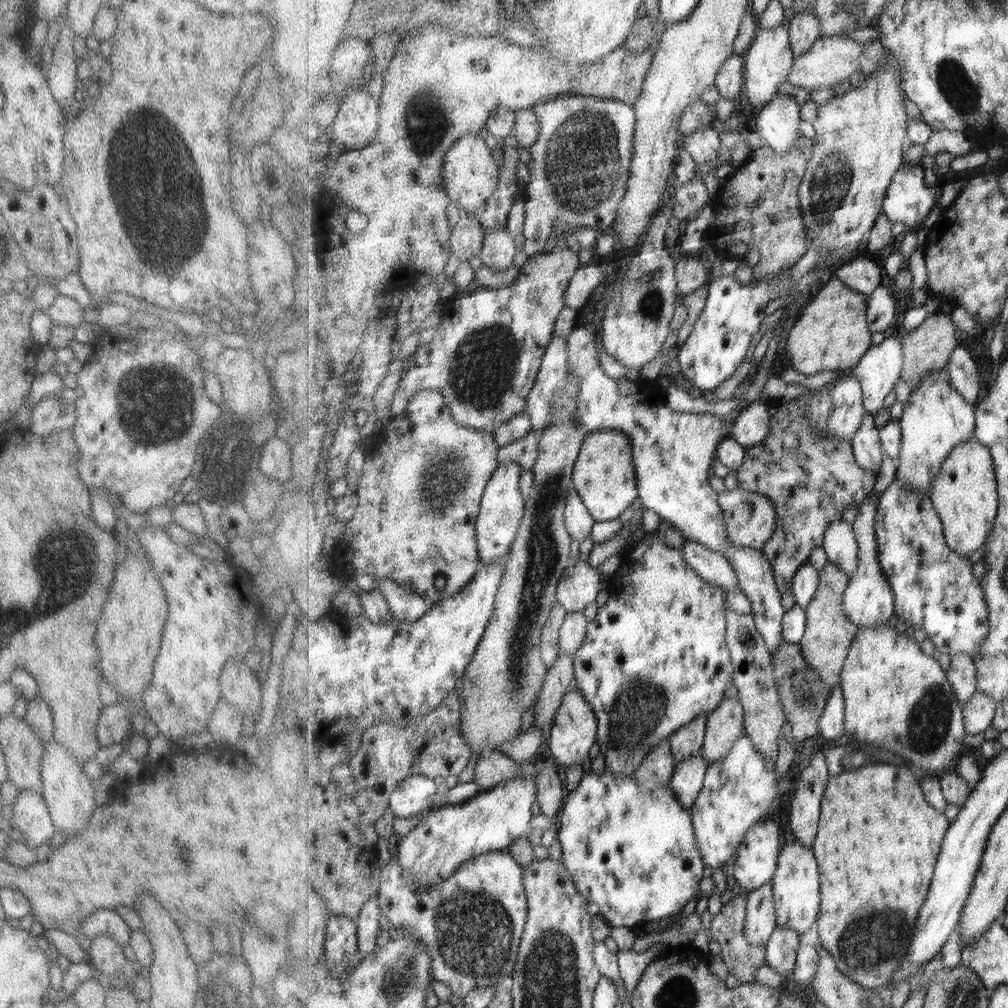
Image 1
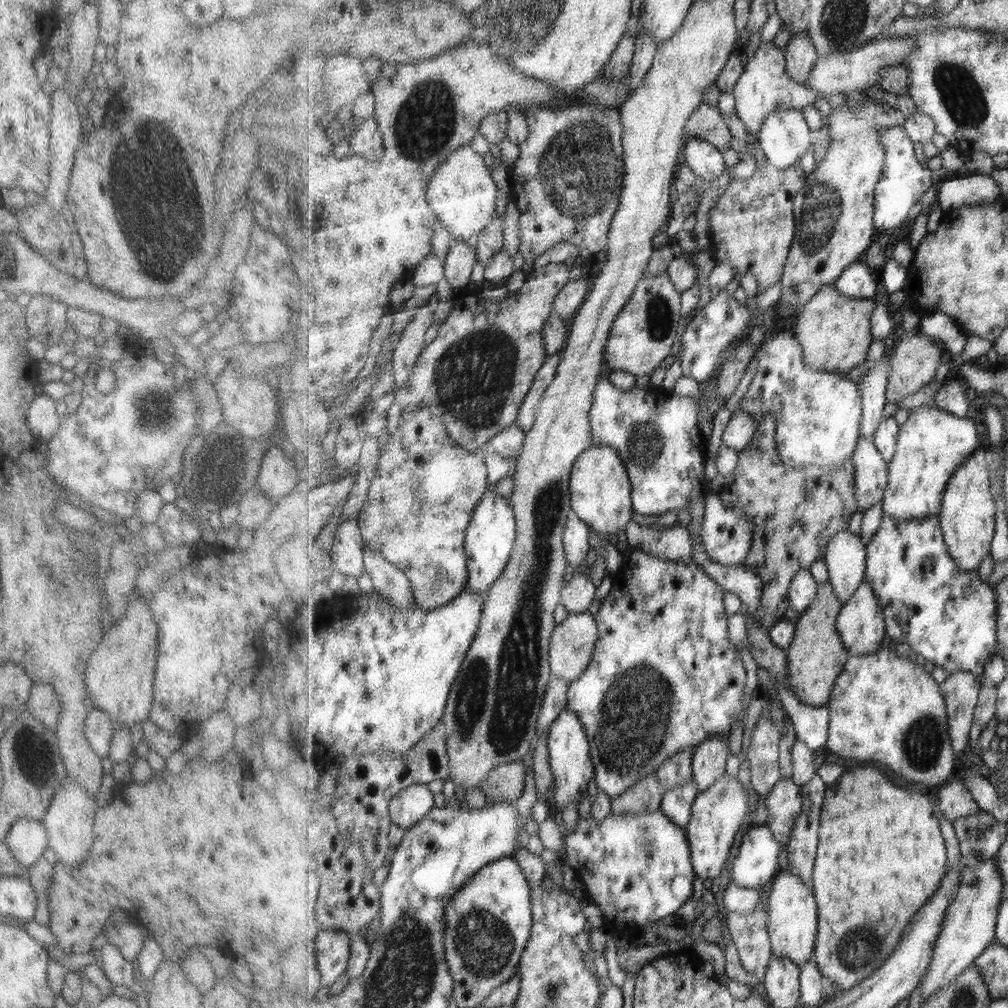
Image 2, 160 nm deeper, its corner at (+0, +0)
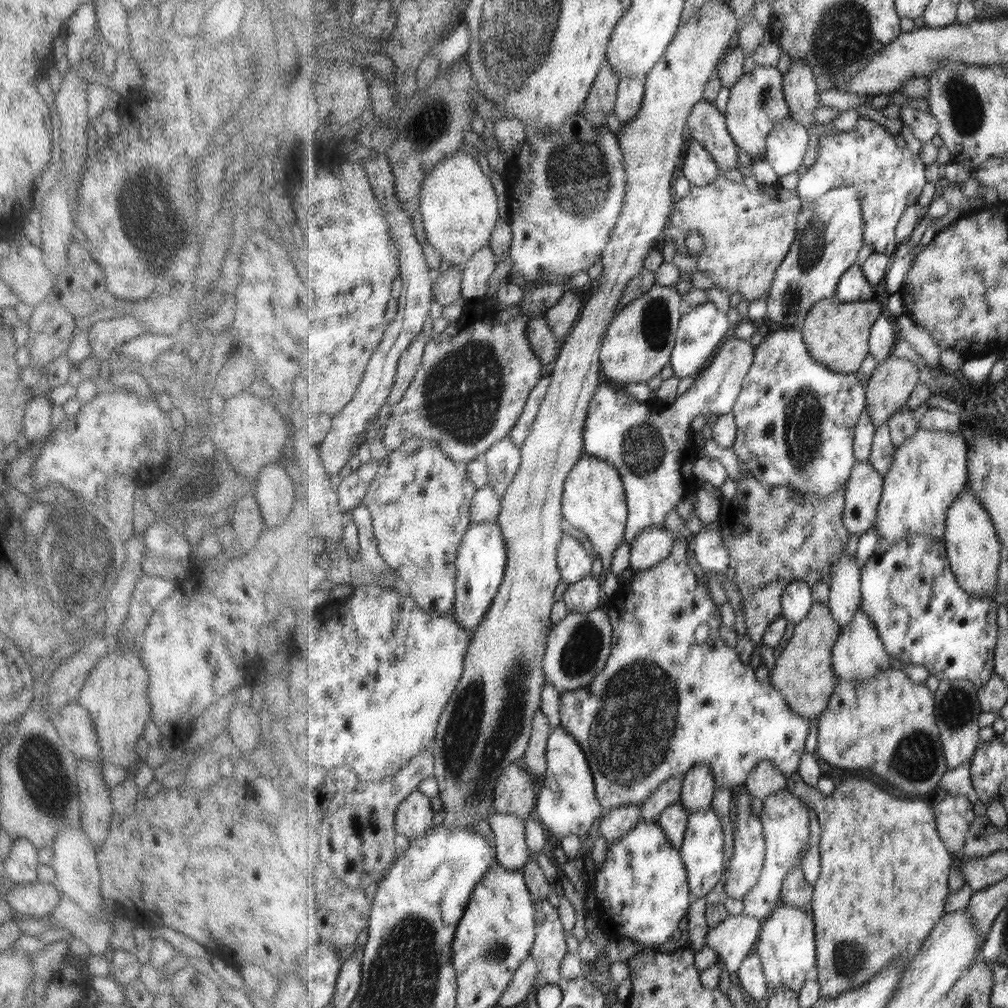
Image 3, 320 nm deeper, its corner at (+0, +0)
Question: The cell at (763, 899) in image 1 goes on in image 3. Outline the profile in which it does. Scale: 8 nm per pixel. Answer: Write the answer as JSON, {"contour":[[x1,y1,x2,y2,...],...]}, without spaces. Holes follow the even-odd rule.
{"contour":[[753,948,753,951,744,958,736,976,739,984,749,993,751,1000,757,1000,764,1005,768,996,768,982,757,948]]}

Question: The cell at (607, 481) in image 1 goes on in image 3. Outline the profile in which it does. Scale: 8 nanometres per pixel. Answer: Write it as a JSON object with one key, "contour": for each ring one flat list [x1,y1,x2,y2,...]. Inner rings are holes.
{"contour":[[585,453,566,480,562,505,565,523,591,543,591,548,603,562,603,568,607,573,612,572,615,551,626,537,629,514,621,473,604,459]]}

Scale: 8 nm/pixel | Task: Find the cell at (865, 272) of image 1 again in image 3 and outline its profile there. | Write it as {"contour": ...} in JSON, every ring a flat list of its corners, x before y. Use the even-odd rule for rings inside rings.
{"contour":[[853,265,841,278,835,298,841,302,873,301,876,299,873,285,865,278,862,265]]}

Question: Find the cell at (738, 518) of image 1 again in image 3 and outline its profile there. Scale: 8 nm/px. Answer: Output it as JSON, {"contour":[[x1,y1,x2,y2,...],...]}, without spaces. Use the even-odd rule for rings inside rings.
{"contour":[[720,527,704,528,694,539,693,556,705,570,724,573,731,562,729,549,724,546]]}

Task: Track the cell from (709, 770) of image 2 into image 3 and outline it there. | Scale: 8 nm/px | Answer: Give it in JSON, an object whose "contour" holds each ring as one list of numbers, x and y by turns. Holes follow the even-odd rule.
{"contour":[[708,764,694,766,685,774,683,784,681,806,685,807,689,813,711,811,716,782]]}

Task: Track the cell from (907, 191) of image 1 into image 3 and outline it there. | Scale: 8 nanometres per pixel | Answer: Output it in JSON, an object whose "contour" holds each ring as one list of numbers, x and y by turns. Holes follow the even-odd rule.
{"contour":[[859,117,850,131,829,133,820,138,820,149,815,163,807,168,796,188,802,201,817,201,841,185,855,187,861,195,864,238,875,253,891,255,897,251,897,224,909,206,917,205,929,182,928,165,920,153,913,152,905,142,902,131,891,134,869,118]]}

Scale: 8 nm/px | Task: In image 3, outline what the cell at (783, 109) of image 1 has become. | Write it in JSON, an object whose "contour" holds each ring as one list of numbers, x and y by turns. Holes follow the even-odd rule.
{"contour":[[791,117,780,122,768,138,766,159,773,165,779,177,795,172,807,154,809,132]]}

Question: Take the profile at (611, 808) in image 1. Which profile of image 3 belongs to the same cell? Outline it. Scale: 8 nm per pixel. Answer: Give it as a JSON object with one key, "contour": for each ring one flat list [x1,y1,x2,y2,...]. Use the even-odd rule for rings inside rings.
{"contour":[[646,820,639,821,631,832,607,848,603,867,599,872,595,872,594,890,597,896,597,926,606,932,611,940,627,939,639,943,648,951,653,951,657,945,663,945,673,939,693,901,688,870,680,849,669,842,661,825]]}

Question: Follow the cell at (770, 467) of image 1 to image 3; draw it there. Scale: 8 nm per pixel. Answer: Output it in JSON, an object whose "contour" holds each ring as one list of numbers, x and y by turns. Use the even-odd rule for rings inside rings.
{"contour":[[739,463,743,476,738,482,738,493,727,505,727,530,731,532,723,536,724,546,729,549,731,562,724,572,726,578,732,580,742,594,742,612,746,617,746,635,754,643,762,642,767,629,782,616,782,594,792,582,803,580,811,586,818,582,829,583,836,562,849,542,851,533,844,525,846,491,836,492,833,496,805,498,793,487,771,486,757,480,745,463]]}

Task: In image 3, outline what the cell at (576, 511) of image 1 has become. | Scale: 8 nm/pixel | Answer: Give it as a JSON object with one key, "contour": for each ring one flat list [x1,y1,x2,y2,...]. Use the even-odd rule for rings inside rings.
{"contour":[[575,532,563,537,558,549,558,565,562,581,567,585,575,584,591,574,593,556,585,550,583,538]]}

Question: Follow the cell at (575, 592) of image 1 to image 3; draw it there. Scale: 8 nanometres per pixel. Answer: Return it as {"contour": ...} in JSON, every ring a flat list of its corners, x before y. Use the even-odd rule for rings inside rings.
{"contour":[[589,575,575,584,568,585,563,595,570,612,589,614,601,608,603,595,599,577]]}

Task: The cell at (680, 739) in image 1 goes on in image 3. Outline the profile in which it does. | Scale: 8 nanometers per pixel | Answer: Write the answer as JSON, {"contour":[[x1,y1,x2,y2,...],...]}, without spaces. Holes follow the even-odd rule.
{"contour":[[685,774,674,776,667,782,664,782,660,788,655,790,641,810,640,820,647,822,658,822,659,817,665,810,675,807,680,802,681,792,683,792,683,781]]}

